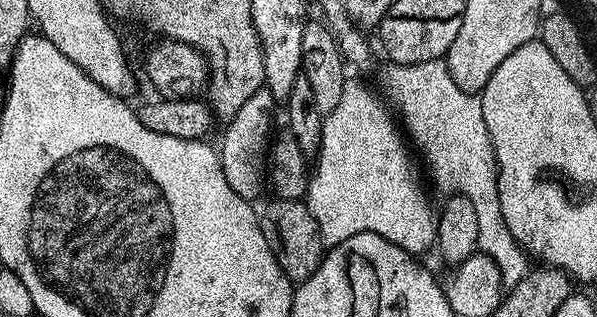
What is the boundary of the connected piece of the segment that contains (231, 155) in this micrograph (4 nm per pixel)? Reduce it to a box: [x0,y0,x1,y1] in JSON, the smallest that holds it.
[219,87,274,201]

